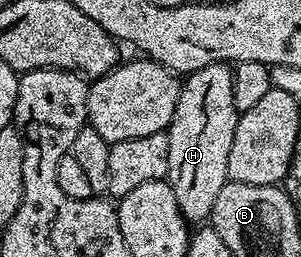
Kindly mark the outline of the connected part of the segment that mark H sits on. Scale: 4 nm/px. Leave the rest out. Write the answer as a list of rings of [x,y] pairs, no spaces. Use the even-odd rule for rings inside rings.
[[[211,63],[209,66],[202,67],[201,70],[190,73],[180,87],[177,107],[166,131],[169,138],[167,181],[174,190],[174,197],[177,198],[177,204],[183,216],[193,224],[199,220],[206,221],[210,217],[213,203],[228,183],[229,151],[233,144],[233,134],[239,117],[233,100],[232,74],[232,67],[228,63]]]

